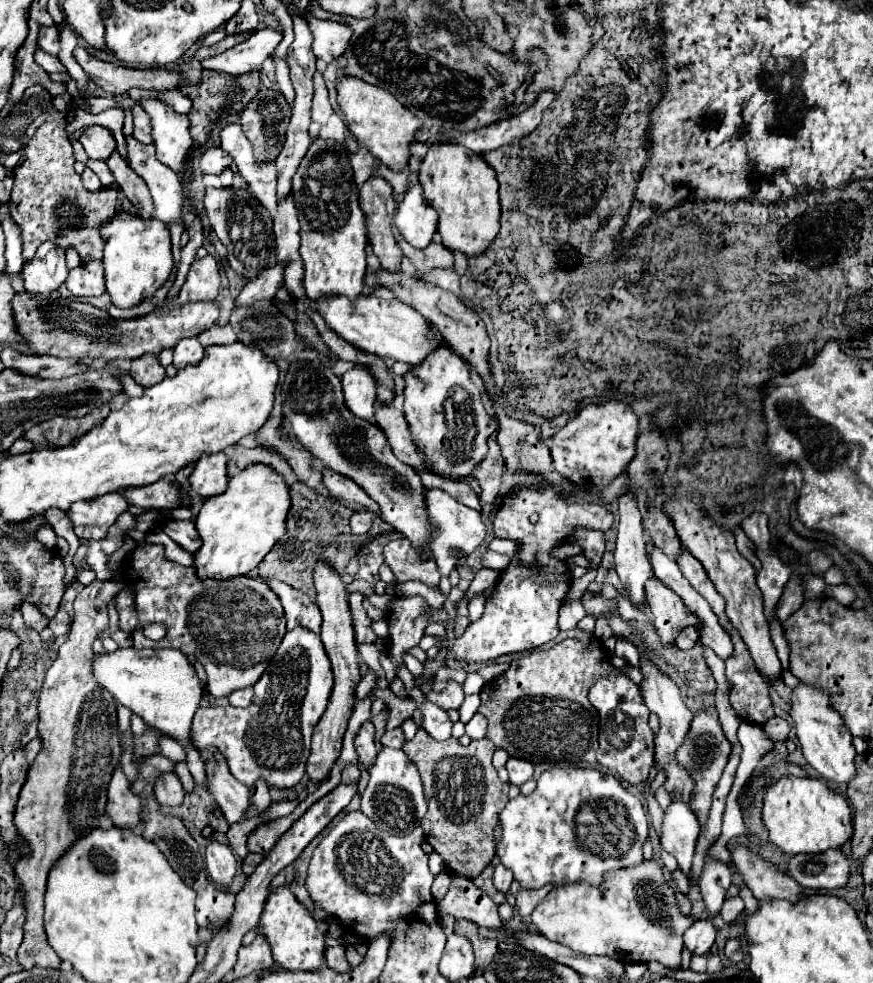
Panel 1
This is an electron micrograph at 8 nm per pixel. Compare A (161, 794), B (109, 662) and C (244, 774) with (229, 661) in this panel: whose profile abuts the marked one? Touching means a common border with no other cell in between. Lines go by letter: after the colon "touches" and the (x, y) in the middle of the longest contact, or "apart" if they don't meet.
A: apart
B: touches (161, 648)
C: touches (271, 658)

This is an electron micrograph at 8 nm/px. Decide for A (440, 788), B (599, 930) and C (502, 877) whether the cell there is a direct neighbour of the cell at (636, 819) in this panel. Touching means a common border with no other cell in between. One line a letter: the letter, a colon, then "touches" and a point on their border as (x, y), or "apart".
A: touches (501, 811)
B: touches (596, 884)
C: touches (509, 870)

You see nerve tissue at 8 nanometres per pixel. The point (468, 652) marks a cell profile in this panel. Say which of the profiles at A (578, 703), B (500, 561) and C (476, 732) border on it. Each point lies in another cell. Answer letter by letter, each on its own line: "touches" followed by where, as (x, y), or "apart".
A: touches (537, 648)
B: touches (508, 565)
C: apart

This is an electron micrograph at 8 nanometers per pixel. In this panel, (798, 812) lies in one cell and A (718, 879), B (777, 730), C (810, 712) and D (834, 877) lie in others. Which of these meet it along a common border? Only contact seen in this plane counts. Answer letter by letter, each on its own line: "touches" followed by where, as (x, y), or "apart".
A: apart
B: apart
C: touches (825, 781)
D: touches (815, 853)

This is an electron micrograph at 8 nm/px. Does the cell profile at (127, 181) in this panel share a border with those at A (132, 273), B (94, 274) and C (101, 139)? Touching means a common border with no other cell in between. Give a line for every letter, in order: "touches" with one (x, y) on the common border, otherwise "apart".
A: touches (144, 216)
B: apart
C: touches (111, 152)

